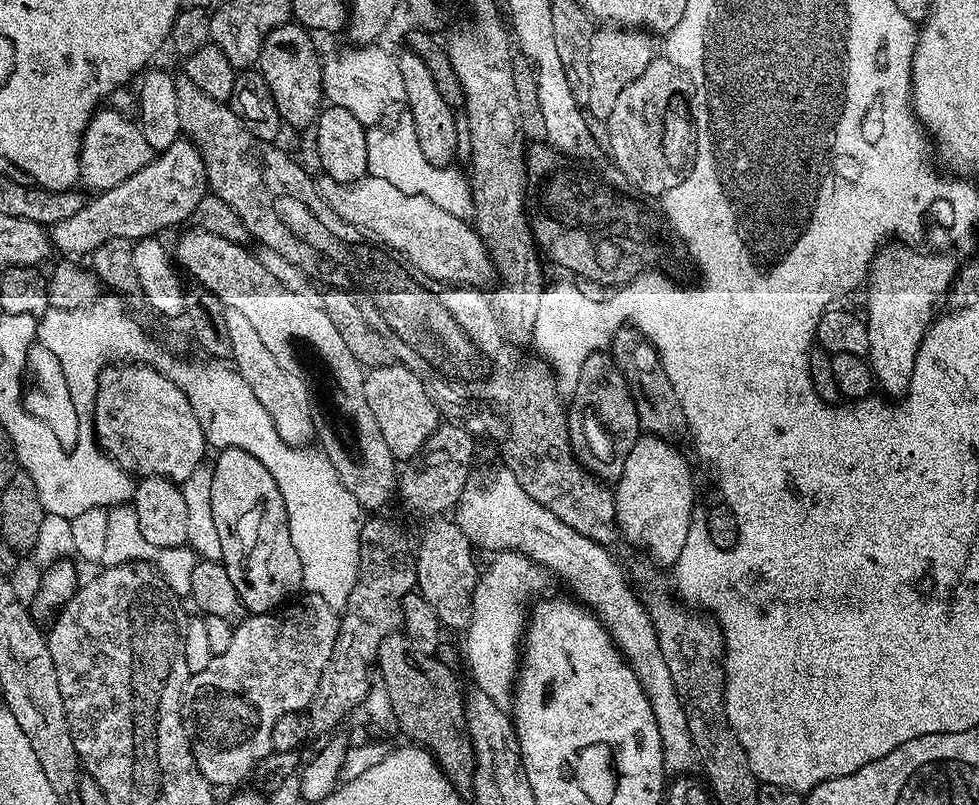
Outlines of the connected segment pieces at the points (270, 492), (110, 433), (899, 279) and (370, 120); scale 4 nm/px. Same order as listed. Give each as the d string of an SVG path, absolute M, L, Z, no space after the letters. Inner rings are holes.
M222 448L217 456L220 457L212 464L213 480L220 480L220 484L213 482L210 506L218 530L232 536L221 538L221 561L226 574L230 574L230 582L234 582L234 590L238 590L238 598L242 598L249 613L279 609L301 591L302 562L298 562L294 542L290 542L288 515L278 482L274 482L266 466L246 450ZM230 478L234 482L224 486L224 480Z
M117 362L100 371L98 390L96 391L96 409L92 423L96 426L96 443L100 445L101 452L112 457L125 472L136 478L146 476L160 476L162 479L180 482L180 416L190 416L192 406L183 390L168 376L164 375L159 367L149 366L147 363Z
M881 247L877 252L866 277L866 323L870 334L870 350L866 359L872 365L873 377L879 389L881 386L885 395L900 398L912 384L912 376L916 372L916 355L924 336L937 319L936 307L945 303L946 293L951 289L958 273L958 264L948 254L929 254L911 247L888 247Z
M378 46L349 47L323 57L324 100L334 107L350 110L368 130L395 125L408 107L397 57Z

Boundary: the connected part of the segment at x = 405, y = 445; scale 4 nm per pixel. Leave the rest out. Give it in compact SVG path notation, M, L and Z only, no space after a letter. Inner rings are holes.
M399 362L371 369L364 377L364 385L366 402L374 413L374 419L378 421L382 438L386 438L386 446L390 446L390 454L400 462L408 462L417 457L423 444L434 434L442 420L434 402L430 402L430 394L426 394L426 386L422 386L420 379L405 364ZM392 376L408 384L408 388L391 388L388 383L391 382Z

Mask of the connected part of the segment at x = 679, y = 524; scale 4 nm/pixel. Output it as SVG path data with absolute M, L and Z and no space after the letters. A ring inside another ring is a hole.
M641 435L640 439L634 442L634 450L630 450L626 466L622 466L622 474L614 484L616 526L619 535L623 539L625 536L634 547L649 552L657 565L675 565L676 559L682 554L682 546L686 546L686 534L694 531L692 524L692 507L696 504L696 488L692 485L694 468L692 464L688 465L687 458L676 448L679 447L675 443L662 440L658 436Z

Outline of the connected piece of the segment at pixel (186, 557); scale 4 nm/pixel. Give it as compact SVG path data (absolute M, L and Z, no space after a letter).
M131 503L118 504L107 509L104 520L104 541L100 544L100 564L105 568L147 562L162 577L165 585L173 593L190 593L190 574L194 574L194 566L198 556L192 548L159 548L146 538L146 534L138 526L138 514Z

